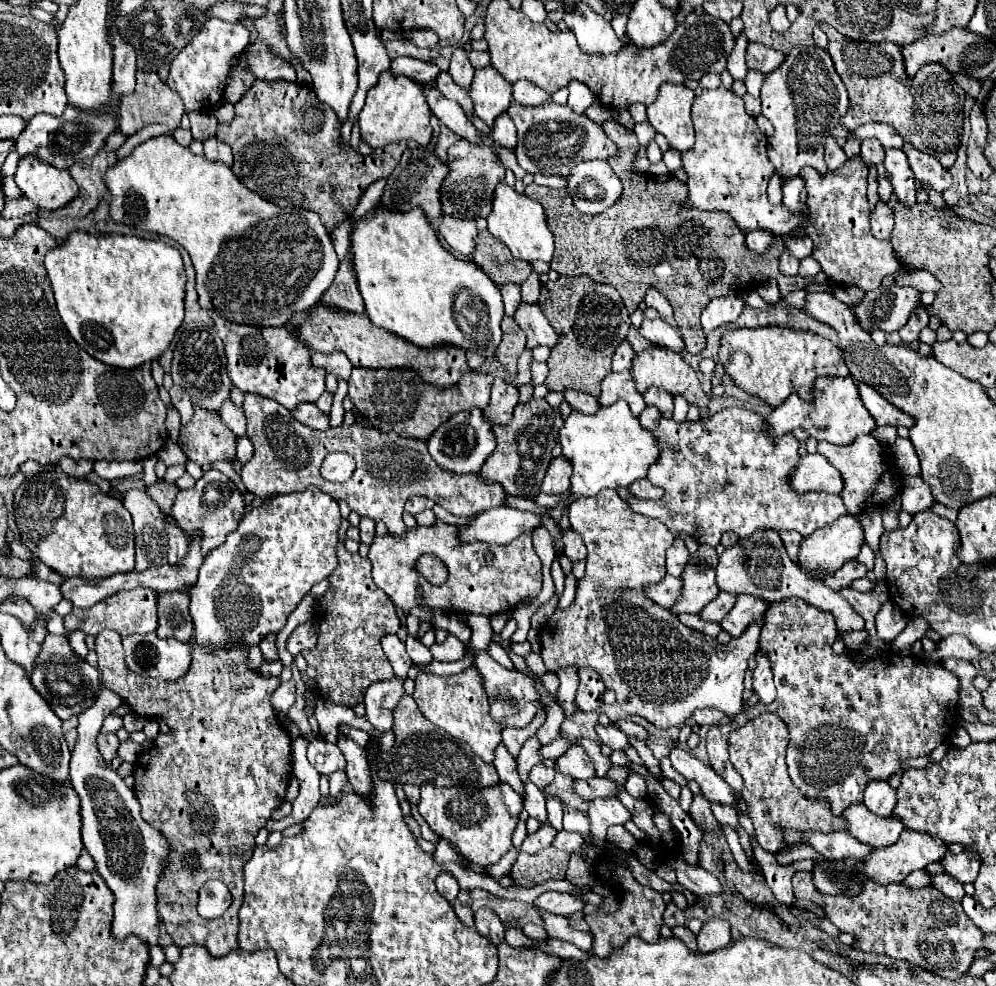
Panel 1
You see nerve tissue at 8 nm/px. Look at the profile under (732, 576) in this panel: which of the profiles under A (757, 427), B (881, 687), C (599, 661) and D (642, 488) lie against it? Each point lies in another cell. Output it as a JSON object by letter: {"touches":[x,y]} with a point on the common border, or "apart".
{"A":{"touches":[755,530]},"B":{"touches":[813,605]},"C":{"touches":[715,574]},"D":"apart"}

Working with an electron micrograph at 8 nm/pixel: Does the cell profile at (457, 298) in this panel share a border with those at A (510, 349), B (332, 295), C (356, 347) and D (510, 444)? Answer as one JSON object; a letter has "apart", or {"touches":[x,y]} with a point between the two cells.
{"A":{"touches":[501,338]},"B":{"touches":[356,281]},"C":{"touches":[409,342]},"D":"apart"}

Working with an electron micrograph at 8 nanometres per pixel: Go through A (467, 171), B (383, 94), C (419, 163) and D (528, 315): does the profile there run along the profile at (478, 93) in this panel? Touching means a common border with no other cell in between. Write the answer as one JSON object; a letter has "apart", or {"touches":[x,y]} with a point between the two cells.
{"A":"apart","B":"apart","C":"apart","D":"apart"}

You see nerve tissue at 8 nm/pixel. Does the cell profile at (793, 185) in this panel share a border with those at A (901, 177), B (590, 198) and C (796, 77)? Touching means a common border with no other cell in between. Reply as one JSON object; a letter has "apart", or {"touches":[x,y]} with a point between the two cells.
{"A":"apart","B":"apart","C":{"touches":[790,177]}}

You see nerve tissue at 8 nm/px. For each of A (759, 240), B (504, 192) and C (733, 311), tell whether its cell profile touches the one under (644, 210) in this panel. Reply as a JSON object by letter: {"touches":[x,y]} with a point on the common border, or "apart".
{"A":{"touches":[750,249]},"B":{"touches":[545,221]},"C":{"touches":[707,305]}}

